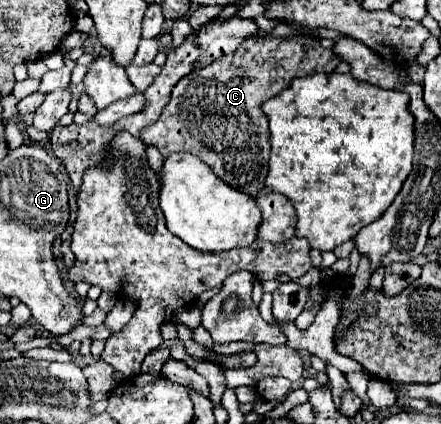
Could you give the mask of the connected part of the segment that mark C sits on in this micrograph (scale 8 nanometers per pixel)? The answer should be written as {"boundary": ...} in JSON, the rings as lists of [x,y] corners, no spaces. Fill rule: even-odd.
{"boundary":[[[248,39],[240,43],[240,47],[232,55],[224,55],[224,59],[216,59],[208,67],[200,71],[192,71],[182,77],[172,89],[170,103],[164,107],[160,119],[142,131],[142,139],[146,145],[158,147],[158,151],[168,157],[176,151],[186,151],[200,157],[224,183],[230,187],[260,197],[268,189],[264,187],[264,177],[268,173],[270,159],[270,143],[268,143],[268,121],[260,111],[260,103],[278,95],[284,87],[290,85],[294,77],[306,77],[312,73],[332,73],[340,63],[340,57],[332,49],[324,49],[318,41],[304,43],[304,39],[296,39],[296,43],[284,43],[274,39]]]}

